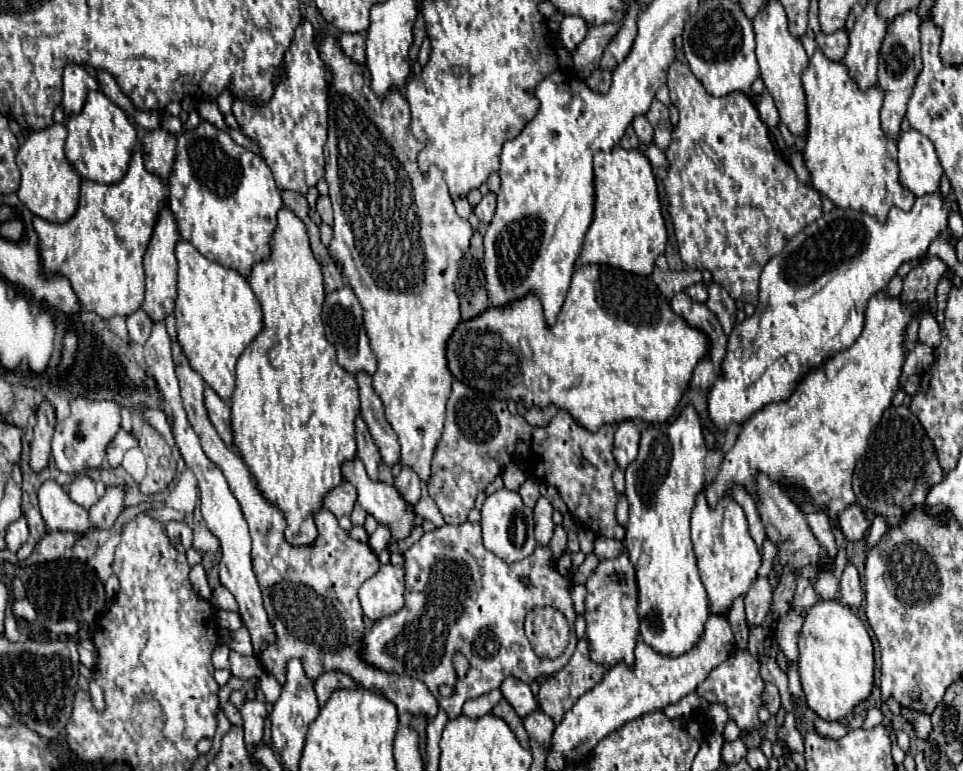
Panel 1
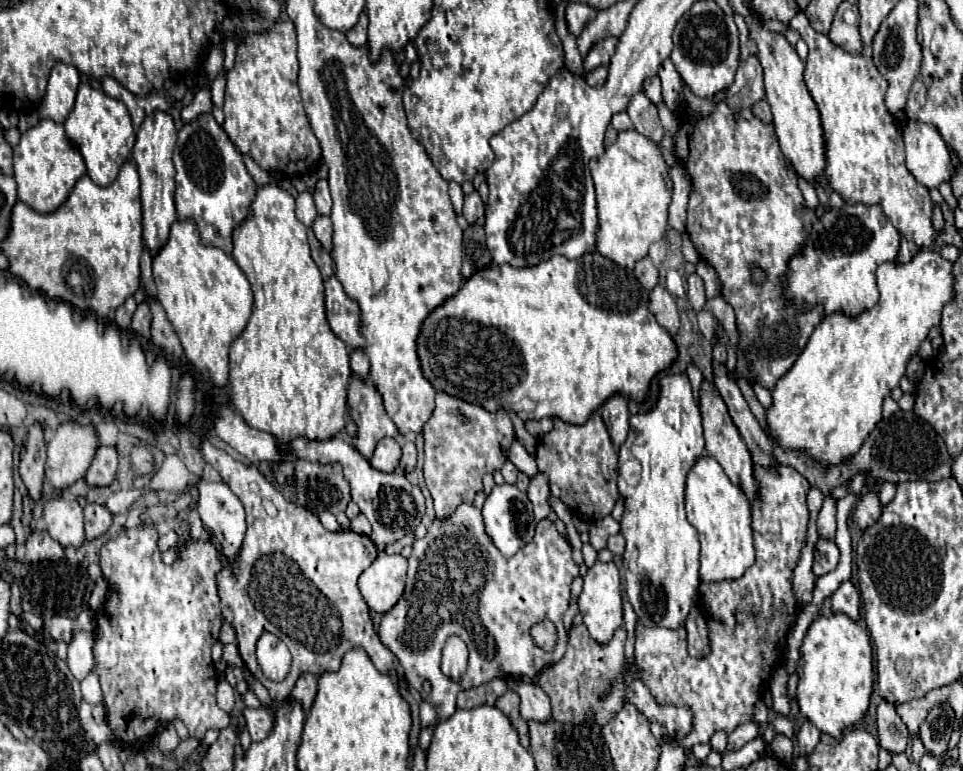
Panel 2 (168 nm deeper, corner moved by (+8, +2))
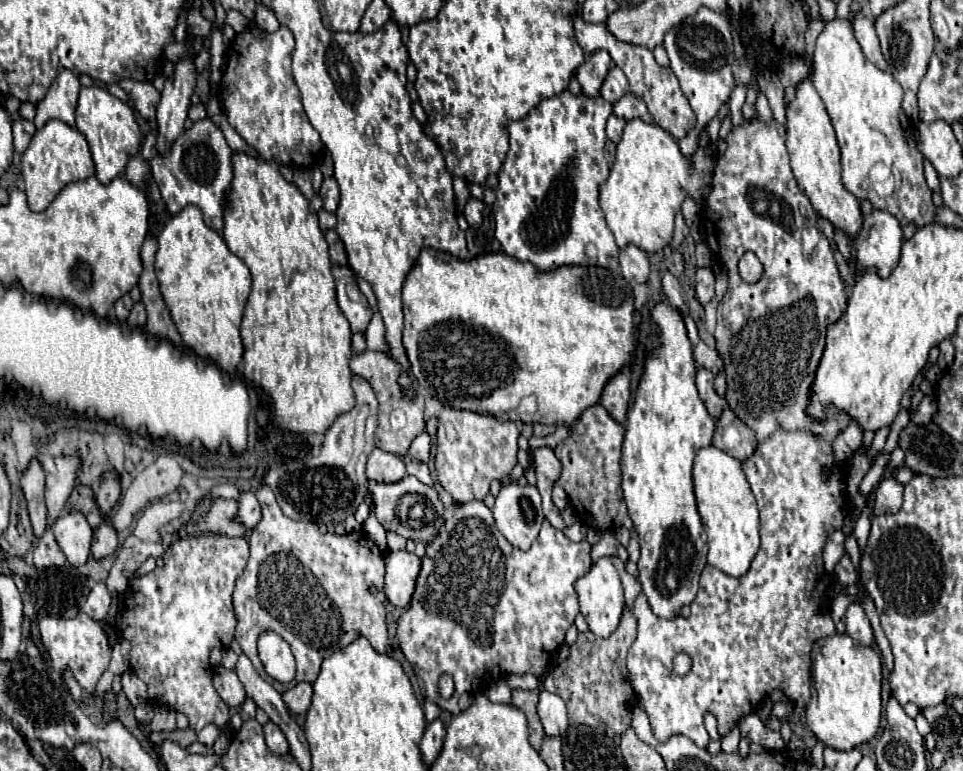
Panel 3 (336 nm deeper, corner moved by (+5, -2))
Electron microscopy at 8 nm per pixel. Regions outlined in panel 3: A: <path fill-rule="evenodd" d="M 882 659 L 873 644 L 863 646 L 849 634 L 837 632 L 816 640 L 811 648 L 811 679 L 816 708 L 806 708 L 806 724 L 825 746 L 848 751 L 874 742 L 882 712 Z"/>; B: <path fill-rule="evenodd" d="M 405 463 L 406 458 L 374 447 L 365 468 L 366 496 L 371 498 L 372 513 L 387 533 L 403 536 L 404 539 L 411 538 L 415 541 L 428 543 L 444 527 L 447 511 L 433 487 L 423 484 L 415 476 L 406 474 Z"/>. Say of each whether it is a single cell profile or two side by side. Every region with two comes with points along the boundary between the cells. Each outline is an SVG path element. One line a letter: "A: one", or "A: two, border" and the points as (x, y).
A: one
B: two, border (407, 475), (390, 483), (367, 479)

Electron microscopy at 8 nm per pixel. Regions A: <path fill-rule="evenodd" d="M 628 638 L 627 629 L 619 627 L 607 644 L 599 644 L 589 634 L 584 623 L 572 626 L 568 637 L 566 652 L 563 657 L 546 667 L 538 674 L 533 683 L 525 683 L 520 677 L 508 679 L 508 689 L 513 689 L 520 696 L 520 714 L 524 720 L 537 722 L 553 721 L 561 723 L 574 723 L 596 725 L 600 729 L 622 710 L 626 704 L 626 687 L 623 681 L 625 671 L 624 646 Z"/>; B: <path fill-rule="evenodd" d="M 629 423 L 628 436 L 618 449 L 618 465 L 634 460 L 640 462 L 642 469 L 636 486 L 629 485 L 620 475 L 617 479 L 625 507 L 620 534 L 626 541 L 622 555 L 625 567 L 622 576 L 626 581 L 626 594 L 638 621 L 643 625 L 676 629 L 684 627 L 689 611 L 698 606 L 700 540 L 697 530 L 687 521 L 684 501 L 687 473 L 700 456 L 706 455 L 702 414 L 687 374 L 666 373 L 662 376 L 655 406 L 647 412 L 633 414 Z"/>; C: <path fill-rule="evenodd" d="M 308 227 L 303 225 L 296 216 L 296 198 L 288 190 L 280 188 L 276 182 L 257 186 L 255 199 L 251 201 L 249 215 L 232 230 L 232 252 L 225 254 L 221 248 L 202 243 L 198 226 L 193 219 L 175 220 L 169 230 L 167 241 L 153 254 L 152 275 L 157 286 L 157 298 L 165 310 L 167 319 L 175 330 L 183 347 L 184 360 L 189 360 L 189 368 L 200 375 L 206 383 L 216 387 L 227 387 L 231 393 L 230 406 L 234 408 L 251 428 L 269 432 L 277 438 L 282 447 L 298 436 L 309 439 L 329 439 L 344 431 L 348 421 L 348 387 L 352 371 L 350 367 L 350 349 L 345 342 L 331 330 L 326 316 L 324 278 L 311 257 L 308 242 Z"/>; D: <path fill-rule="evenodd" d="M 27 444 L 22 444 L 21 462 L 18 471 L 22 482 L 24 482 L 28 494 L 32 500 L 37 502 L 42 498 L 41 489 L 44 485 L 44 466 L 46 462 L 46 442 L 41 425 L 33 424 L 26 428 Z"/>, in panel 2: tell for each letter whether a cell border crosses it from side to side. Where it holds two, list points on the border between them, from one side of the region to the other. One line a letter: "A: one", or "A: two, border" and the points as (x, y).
A: two, border (534, 682), (547, 694), (552, 718)
B: one
C: two, border (230, 254), (248, 280), (253, 300), (248, 320), (229, 347), (228, 386)
D: one

